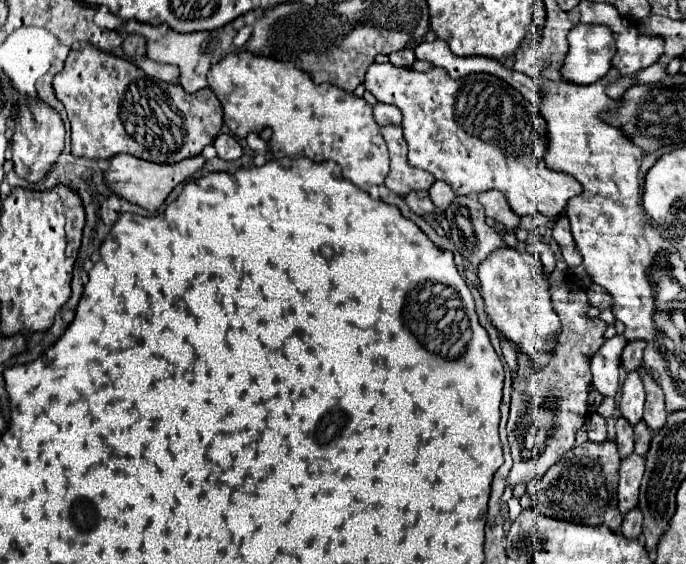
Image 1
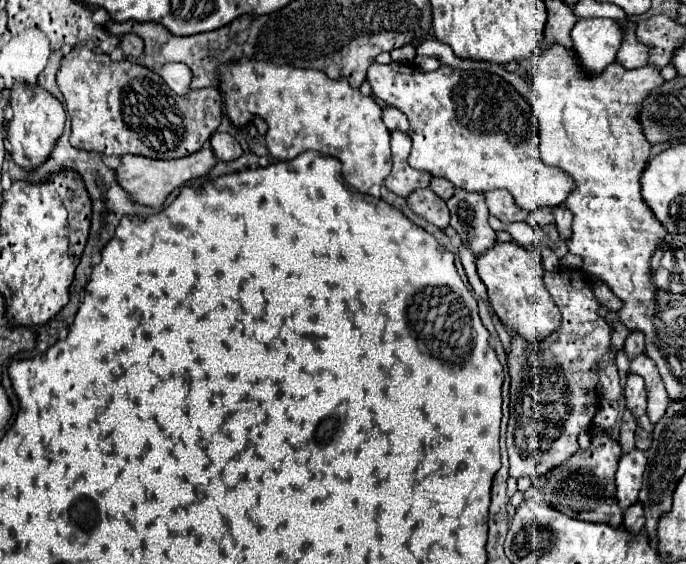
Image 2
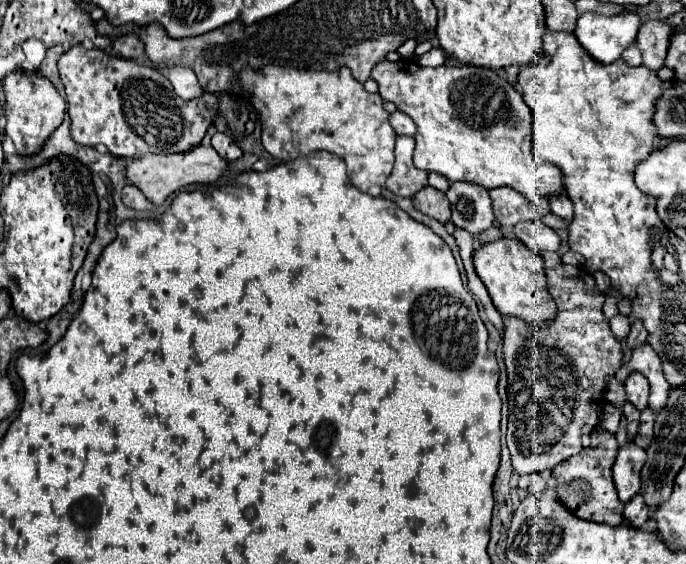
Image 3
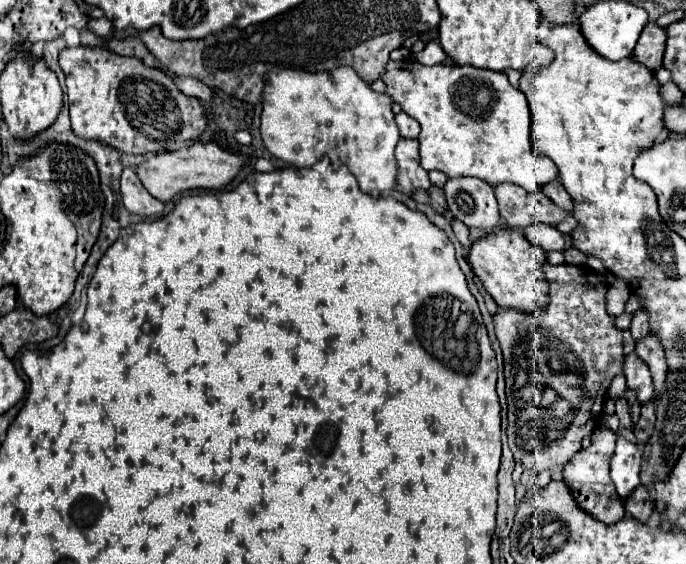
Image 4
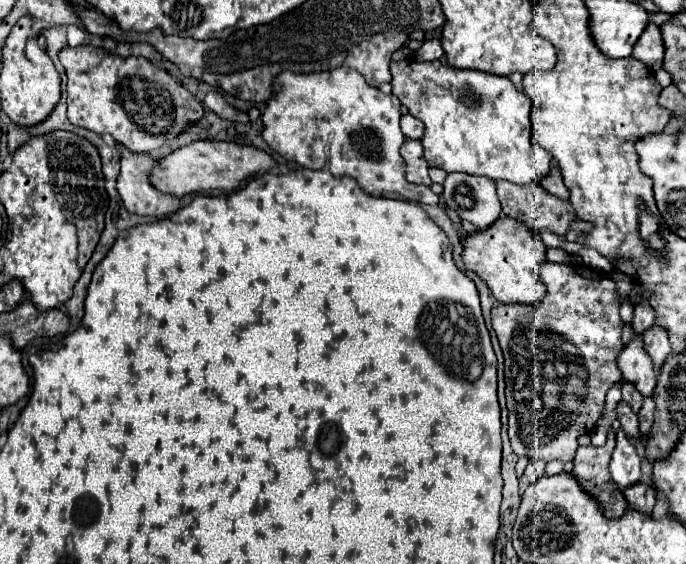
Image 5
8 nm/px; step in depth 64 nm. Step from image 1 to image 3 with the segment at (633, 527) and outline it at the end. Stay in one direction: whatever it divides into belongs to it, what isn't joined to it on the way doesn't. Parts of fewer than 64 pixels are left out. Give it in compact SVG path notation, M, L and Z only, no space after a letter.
M636 494L636 496L624 506L624 518L626 518L632 526L636 526L636 528L640 528L640 526L650 518L650 516L648 516L648 506L646 506L642 494Z

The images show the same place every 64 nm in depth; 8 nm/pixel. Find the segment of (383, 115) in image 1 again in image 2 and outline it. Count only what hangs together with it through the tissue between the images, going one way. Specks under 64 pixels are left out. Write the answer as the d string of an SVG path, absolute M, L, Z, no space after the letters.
M394 106L390 108L384 108L384 124L394 132L394 130L400 130L400 132L408 132L408 118Z

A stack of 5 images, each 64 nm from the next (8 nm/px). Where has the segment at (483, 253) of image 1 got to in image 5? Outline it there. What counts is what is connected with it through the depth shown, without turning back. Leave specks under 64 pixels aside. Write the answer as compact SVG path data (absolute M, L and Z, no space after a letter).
M452 172L444 180L442 198L462 220L472 222L478 230L488 228L502 214L496 182L488 176Z

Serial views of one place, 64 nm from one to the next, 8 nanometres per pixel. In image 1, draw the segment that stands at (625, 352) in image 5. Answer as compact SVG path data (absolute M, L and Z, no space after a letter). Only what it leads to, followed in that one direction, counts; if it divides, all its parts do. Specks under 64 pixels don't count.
M630 372L628 378L624 380L622 386L622 402L620 402L620 414L630 422L630 424L638 424L638 420L642 418L644 412L644 386L640 380L638 372Z

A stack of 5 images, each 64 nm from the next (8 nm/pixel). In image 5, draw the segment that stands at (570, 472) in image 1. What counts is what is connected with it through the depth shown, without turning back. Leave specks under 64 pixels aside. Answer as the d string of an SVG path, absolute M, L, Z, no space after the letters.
M610 432L604 446L580 446L574 458L574 470L576 478L580 480L582 488L592 492L596 500L602 500L604 512L608 518L620 518L628 510L628 502L622 494L622 490L616 486L608 472L608 462L612 456L616 444L616 434Z

